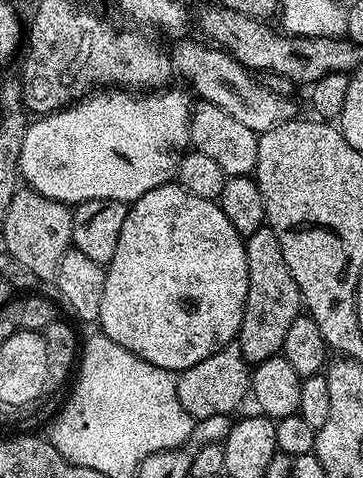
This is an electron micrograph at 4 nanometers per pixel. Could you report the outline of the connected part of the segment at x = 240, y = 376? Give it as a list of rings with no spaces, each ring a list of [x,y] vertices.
[[[239,343],[228,344],[210,354],[210,358],[194,362],[194,366],[176,376],[176,389],[178,402],[182,402],[182,410],[186,410],[193,421],[210,418],[213,414],[227,416],[235,413],[235,408],[243,402],[244,396],[246,400],[250,392],[250,365],[242,354]]]

